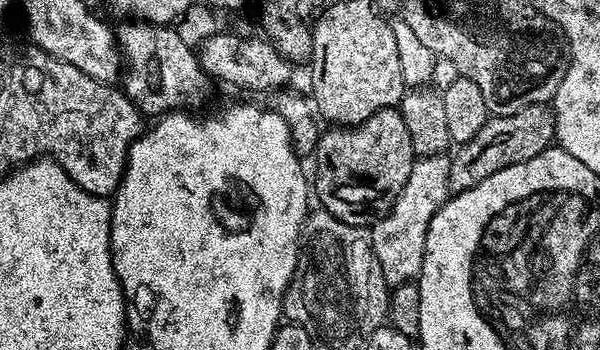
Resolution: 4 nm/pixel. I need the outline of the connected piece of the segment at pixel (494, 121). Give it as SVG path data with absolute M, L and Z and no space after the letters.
M547 104L525 106L525 110L517 110L508 116L491 116L485 122L485 126L477 130L474 138L456 151L459 153L451 156L449 166L451 192L466 192L468 188L477 186L477 182L485 182L489 174L497 174L497 170L505 170L529 158L537 158L537 154L552 147L554 140L555 113Z

